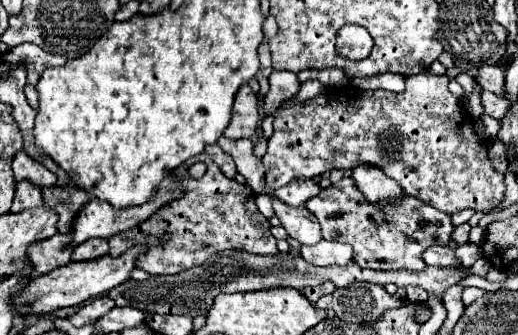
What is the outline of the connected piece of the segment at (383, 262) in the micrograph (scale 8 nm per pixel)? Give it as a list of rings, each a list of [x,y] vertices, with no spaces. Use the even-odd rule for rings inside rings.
[[[342,177],[338,183],[322,189],[306,207],[320,221],[324,239],[352,245],[354,261],[366,269],[422,271],[426,267],[422,261],[424,249],[432,245],[450,245],[450,235],[454,231],[448,213],[432,209],[410,195],[402,195],[394,201],[390,199],[388,203],[370,203],[350,177]]]

